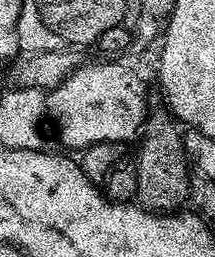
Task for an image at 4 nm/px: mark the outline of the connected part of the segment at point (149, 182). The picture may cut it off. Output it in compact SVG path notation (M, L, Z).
M153 109L144 122L142 137L134 157L136 160L136 192L135 201L145 210L153 212L176 212L184 201L190 198L190 182L188 186L189 161L184 151L184 135L177 119L167 109Z

